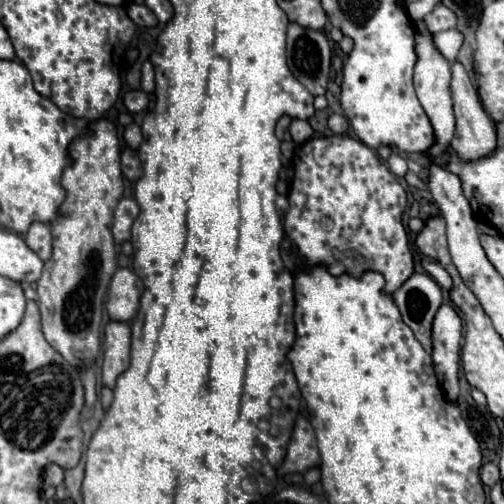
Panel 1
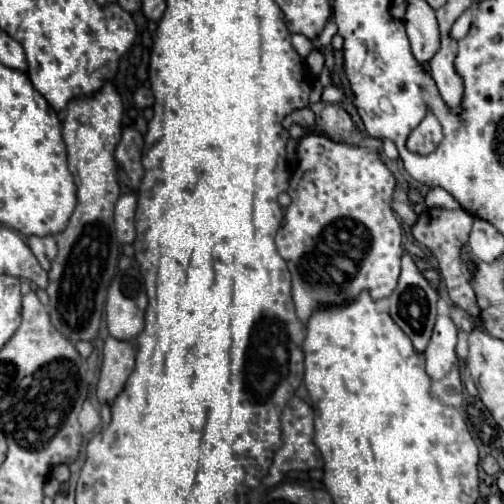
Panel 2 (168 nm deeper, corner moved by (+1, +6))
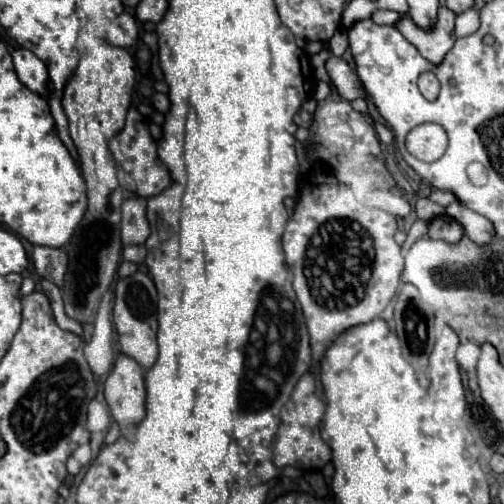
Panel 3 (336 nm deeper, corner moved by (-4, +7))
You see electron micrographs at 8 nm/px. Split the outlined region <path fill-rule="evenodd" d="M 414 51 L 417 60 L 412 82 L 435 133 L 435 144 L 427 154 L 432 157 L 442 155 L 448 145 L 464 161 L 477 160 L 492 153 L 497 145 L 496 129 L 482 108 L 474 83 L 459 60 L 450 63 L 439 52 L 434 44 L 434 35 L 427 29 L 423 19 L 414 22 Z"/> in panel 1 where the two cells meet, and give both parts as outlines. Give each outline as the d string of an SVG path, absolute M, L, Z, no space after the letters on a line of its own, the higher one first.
M423 19L414 22L414 51L417 60L414 64L412 82L419 103L434 128L435 144L427 154L435 157L446 152L454 136L454 114L450 99L450 62L437 49L434 35L427 29Z
M455 59L450 63L450 99L454 114L454 136L450 145L451 149L464 161L487 156L497 145L494 123L482 108L478 92L473 84L467 70L459 60Z

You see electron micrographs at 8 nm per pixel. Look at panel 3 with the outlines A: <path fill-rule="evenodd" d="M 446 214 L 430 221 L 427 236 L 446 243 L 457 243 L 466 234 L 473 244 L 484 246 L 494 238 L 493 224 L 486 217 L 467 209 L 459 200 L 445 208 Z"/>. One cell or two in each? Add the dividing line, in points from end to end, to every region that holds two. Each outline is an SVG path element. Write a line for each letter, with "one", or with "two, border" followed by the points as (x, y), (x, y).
A: two, border (446, 213), (460, 226), (464, 233)

